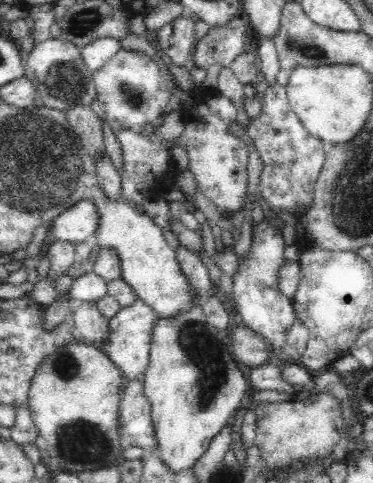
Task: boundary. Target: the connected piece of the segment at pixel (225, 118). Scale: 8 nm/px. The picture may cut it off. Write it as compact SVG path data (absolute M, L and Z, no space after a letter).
M198 87L189 92L193 106L181 110L185 126L180 136L171 144L184 147L188 154L189 170L195 175L197 187L222 212L235 212L244 207L248 186L249 151L241 137L233 135L229 126L237 120L235 104L219 91L205 91Z

